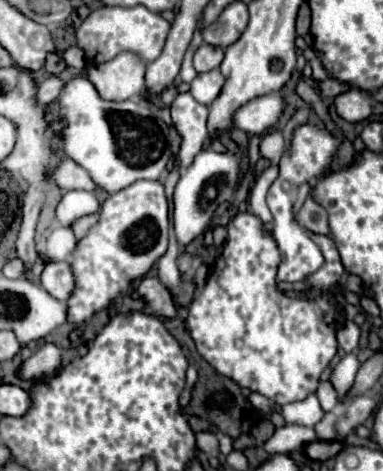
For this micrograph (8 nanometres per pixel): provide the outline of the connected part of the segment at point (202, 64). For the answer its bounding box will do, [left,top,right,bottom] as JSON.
[194,43,224,73]

